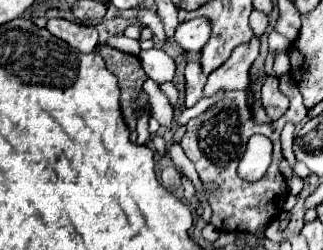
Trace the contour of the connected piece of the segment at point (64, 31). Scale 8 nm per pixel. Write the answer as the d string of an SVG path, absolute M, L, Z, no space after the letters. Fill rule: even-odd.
M49 20L47 30L53 36L67 42L69 46L81 50L83 54L93 52L95 46L99 44L99 34L95 26L85 26L85 24L77 24L69 20Z

